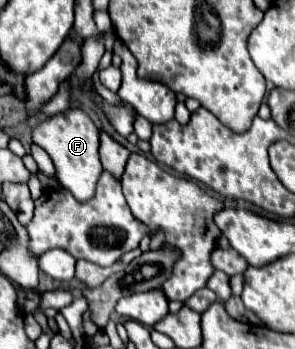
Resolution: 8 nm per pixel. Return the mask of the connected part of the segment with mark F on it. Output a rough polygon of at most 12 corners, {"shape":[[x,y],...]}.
{"shape":[[74,107],[32,139],[56,179],[88,201],[102,171],[98,127]]}

